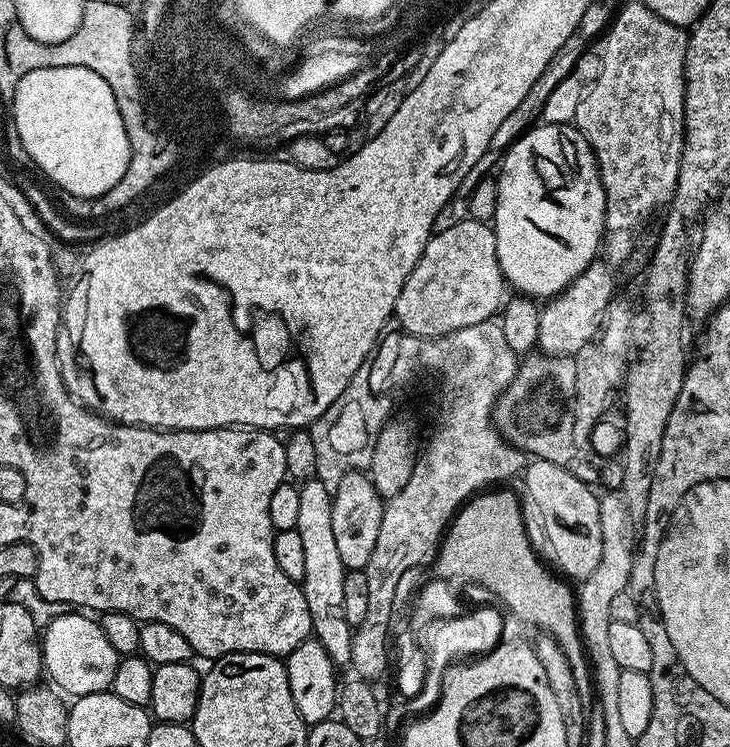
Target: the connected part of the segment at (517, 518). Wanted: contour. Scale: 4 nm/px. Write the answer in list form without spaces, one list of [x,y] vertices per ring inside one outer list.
[[[484,490],[473,495],[452,517],[444,533],[444,539],[440,542],[440,551],[436,554],[435,575],[449,582],[465,580],[468,584],[481,584],[486,591],[493,592],[501,600],[499,603],[505,609],[508,607],[514,615],[521,616],[522,619],[529,620],[532,624],[537,624],[541,633],[553,636],[570,658],[570,666],[574,672],[585,672],[590,665],[582,647],[573,589],[568,589],[563,584],[565,581],[551,567],[548,569],[549,565],[532,548],[532,543],[528,538],[528,527],[524,524],[524,512],[519,496],[511,490],[496,491],[500,490]]]

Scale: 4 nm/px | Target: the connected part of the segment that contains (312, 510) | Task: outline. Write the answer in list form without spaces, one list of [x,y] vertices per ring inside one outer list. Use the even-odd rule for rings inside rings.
[[[315,478],[307,479],[299,485],[299,513],[298,534],[302,534],[302,547],[306,561],[306,574],[302,581],[306,606],[310,610],[310,622],[312,623],[312,636],[330,654],[333,664],[348,666],[352,663],[352,633],[353,625],[346,622],[346,613],[342,610],[342,582],[346,571],[342,557],[338,555],[338,546],[334,542],[334,518],[332,517],[332,497],[334,493],[326,490],[322,482]]]

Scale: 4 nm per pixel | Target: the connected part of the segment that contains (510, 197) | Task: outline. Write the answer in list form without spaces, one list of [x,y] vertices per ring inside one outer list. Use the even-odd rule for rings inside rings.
[[[546,124],[533,126],[518,140],[513,140],[510,147],[503,153],[502,163],[498,168],[497,182],[497,210],[494,219],[494,231],[496,233],[496,249],[498,250],[498,266],[502,270],[504,279],[509,289],[515,290],[521,296],[530,296],[537,301],[544,302],[556,296],[584,273],[597,259],[596,251],[602,248],[602,241],[606,236],[604,215],[606,214],[606,194],[600,181],[600,168],[596,165],[596,159],[592,153],[592,147],[586,142],[586,138],[572,124]]]

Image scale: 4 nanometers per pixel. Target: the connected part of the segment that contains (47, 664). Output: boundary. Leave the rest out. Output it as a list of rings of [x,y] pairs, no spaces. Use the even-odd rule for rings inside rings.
[[[80,610],[65,612],[53,617],[43,629],[43,671],[61,693],[72,698],[109,691],[114,682],[114,670],[118,670],[122,658],[114,646],[106,642],[106,634],[102,634],[99,623],[91,615]]]

